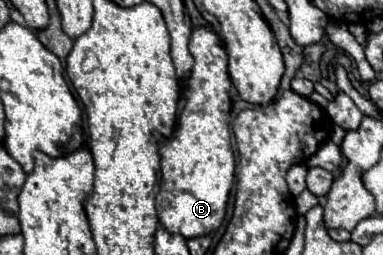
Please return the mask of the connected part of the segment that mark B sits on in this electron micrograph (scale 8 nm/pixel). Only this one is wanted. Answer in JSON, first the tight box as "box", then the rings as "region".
{"box":[157,28,235,238],"region":[[[197,28],[189,42],[195,60],[191,78],[185,84],[187,104],[179,118],[179,128],[171,138],[157,134],[161,144],[161,190],[157,194],[157,218],[169,234],[197,238],[215,232],[223,218],[229,200],[229,190],[235,180],[235,158],[229,134],[231,110],[231,78],[227,72],[227,54],[219,46],[215,32]]]}

